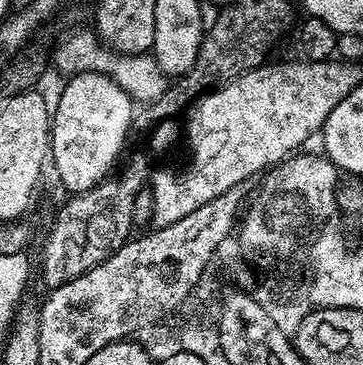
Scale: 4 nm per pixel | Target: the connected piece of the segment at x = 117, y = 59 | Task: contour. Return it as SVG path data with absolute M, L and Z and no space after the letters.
M93 30L74 31L71 35L66 35L58 43L52 59L58 62L58 67L66 71L67 76L79 75L80 73L100 73L106 75L120 89L124 89L130 94L131 100L139 104L147 104L160 97L168 86L168 76L162 72L160 65L154 60L153 54L143 53L140 55L122 55L106 46Z

